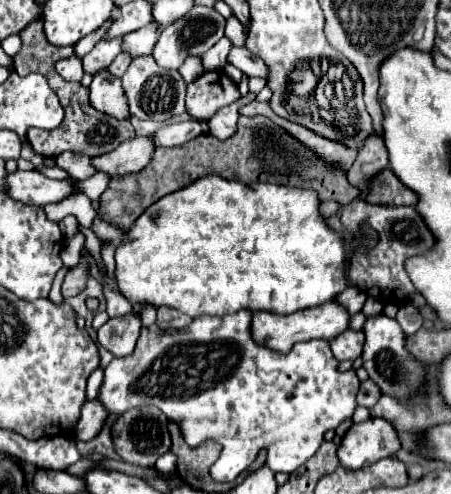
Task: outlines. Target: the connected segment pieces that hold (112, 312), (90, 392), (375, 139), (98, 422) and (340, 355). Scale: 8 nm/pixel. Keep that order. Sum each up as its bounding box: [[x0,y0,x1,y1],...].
[[102,284,134,318],[86,368,104,398],[348,132,388,192],[74,400,110,440],[330,330,365,360]]

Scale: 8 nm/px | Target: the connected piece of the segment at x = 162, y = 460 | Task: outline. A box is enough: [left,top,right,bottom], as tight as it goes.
[156,452,176,472]

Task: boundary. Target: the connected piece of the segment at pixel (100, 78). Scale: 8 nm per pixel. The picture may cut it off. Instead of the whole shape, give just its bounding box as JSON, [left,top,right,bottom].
[90,70,128,120]

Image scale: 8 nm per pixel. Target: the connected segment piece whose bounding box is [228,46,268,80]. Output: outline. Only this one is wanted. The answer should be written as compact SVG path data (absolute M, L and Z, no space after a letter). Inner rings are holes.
M232 48L228 62L232 66L236 66L238 70L242 70L248 76L256 76L256 78L264 78L268 80L268 66L262 62L262 58L254 56L248 48Z

